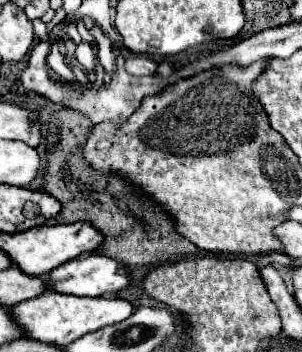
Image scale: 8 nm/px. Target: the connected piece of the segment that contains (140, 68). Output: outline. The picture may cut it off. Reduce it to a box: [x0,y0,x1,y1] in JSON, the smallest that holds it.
[125,55,157,75]

